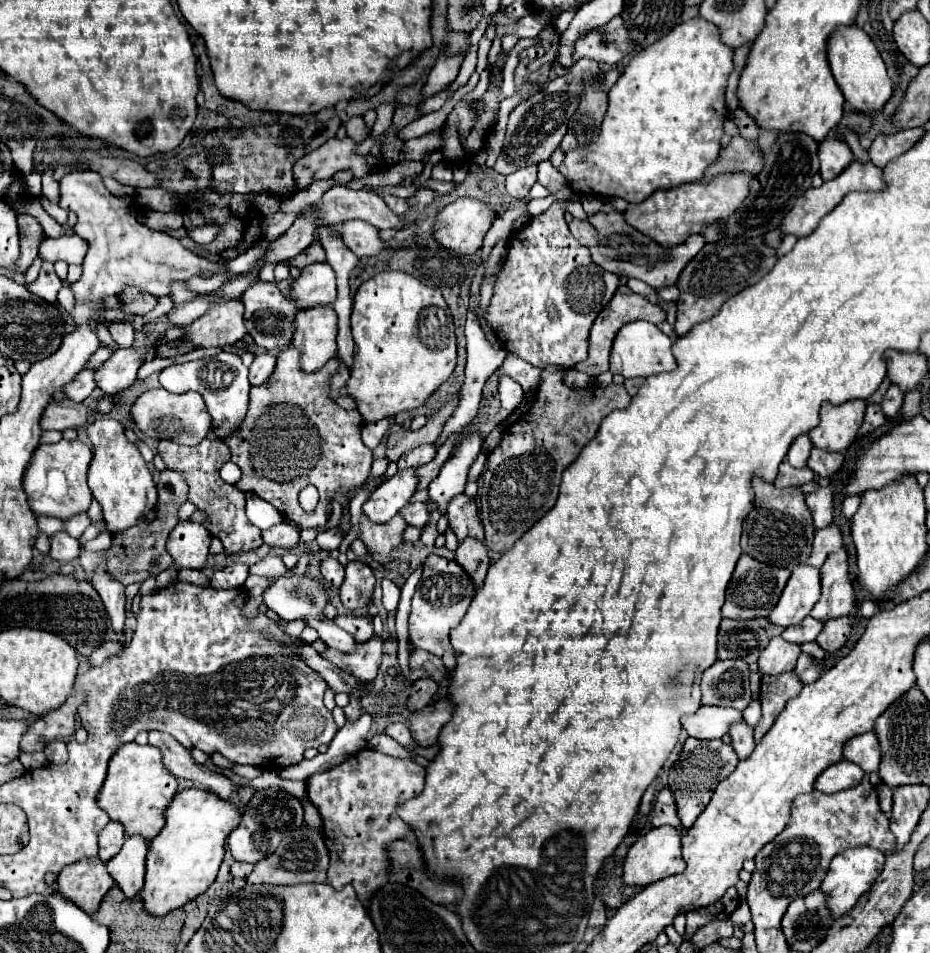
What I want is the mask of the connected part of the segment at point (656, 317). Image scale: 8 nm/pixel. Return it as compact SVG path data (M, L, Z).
M626 285L618 287L612 301L600 311L598 319L594 321L594 325L590 329L590 335L588 335L588 359L574 365L574 369L580 371L580 373L586 373L586 375L592 375L592 377L598 377L600 373L608 371L608 355L610 355L612 341L614 341L616 333L620 331L622 325L626 325L630 321L638 321L638 319L644 319L644 321L650 321L650 323L662 323L666 319L666 313L660 309L660 305L652 305L648 299L636 295Z

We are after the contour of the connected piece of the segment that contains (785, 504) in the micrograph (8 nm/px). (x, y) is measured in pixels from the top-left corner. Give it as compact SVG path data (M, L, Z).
M762 477L752 479L752 489L756 493L756 505L744 521L742 529L742 551L766 565L794 569L802 565L810 555L810 543L814 539L814 523L810 509L804 501L804 493L798 487L776 489Z

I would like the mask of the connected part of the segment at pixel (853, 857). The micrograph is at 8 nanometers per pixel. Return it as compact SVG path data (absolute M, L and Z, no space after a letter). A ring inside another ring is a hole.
M854 847L850 851L842 851L842 855L836 855L832 859L830 871L822 881L820 891L826 895L826 905L830 909L830 915L834 915L834 919L846 917L856 907L858 899L870 891L876 877L884 869L884 859L886 855L882 855L880 851L870 851L870 847Z

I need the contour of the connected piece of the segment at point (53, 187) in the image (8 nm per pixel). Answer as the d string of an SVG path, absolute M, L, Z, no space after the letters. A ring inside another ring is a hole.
M50 167L50 169L42 175L42 195L48 197L52 203L58 203L58 199L60 199L60 187L58 187L58 183L52 179L52 169L54 169L54 167Z

